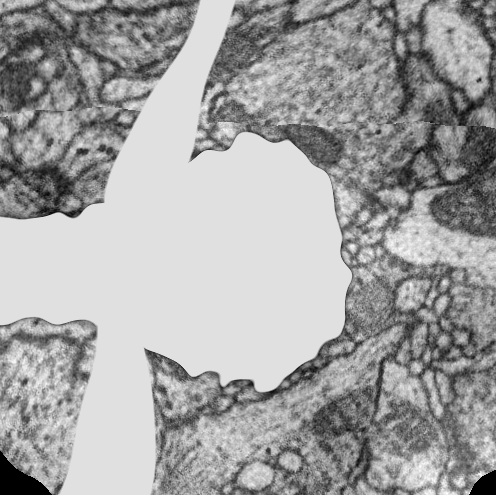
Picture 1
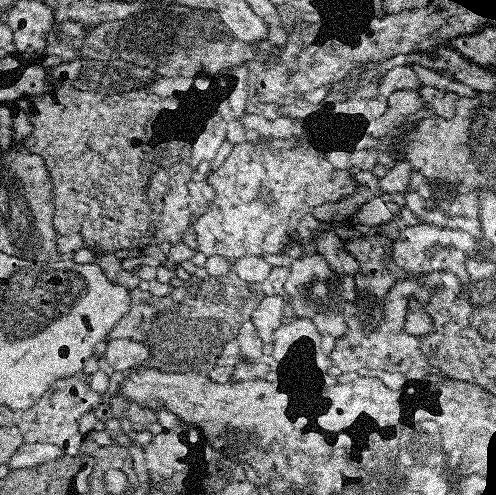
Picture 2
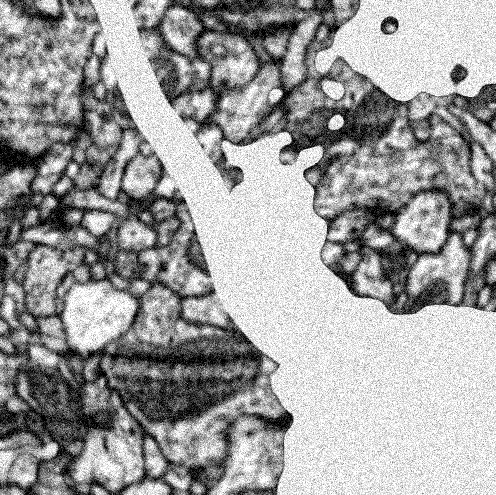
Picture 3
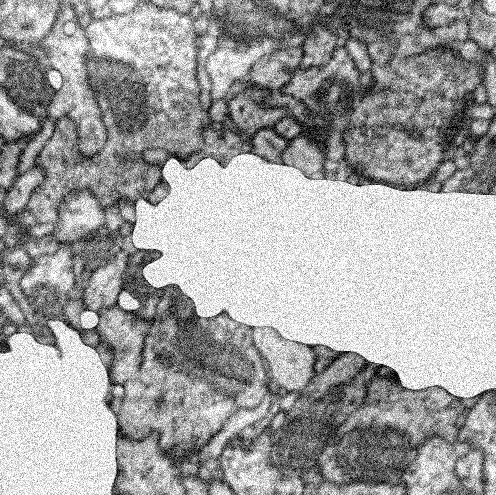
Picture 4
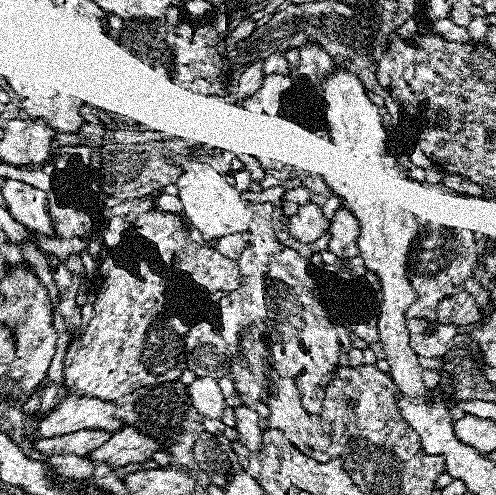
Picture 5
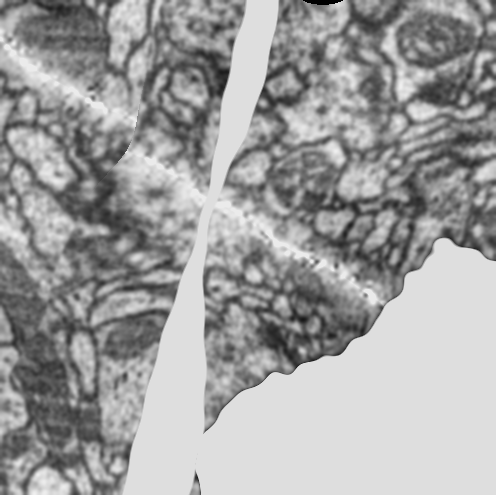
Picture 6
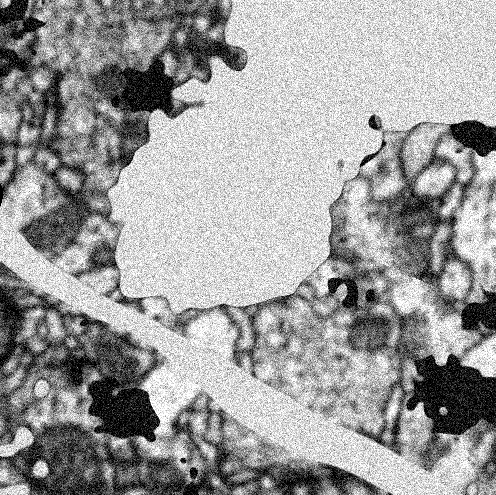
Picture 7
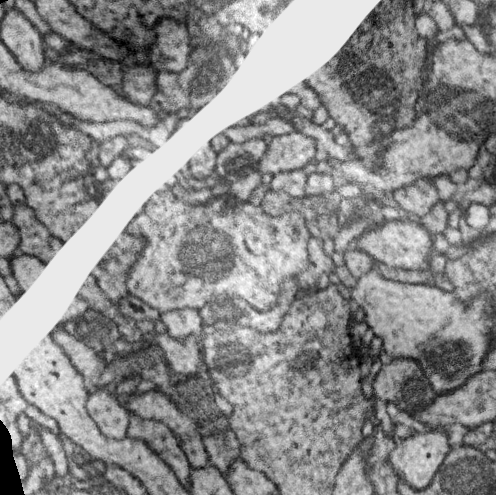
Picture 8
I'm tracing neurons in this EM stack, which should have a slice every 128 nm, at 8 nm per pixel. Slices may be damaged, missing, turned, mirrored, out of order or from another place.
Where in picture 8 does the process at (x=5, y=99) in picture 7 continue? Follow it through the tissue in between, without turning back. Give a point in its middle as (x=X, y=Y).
(x=464, y=11)

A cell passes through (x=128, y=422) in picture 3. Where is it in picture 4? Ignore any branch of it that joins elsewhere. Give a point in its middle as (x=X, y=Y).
(x=249, y=472)

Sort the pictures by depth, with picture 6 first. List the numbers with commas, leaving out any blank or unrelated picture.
6, 2, 1, 8, 7, 5, 4, 3

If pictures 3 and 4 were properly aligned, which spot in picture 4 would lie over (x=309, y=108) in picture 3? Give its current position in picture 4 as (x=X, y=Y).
(x=193, y=94)

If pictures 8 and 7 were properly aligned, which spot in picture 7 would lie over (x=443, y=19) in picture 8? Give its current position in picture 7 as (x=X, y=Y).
(x=37, y=141)

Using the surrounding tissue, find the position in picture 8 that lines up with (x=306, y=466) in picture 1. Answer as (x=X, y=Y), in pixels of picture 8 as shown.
(x=370, y=44)

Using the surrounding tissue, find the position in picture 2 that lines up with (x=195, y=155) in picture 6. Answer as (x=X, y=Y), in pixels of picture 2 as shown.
(x=352, y=214)

